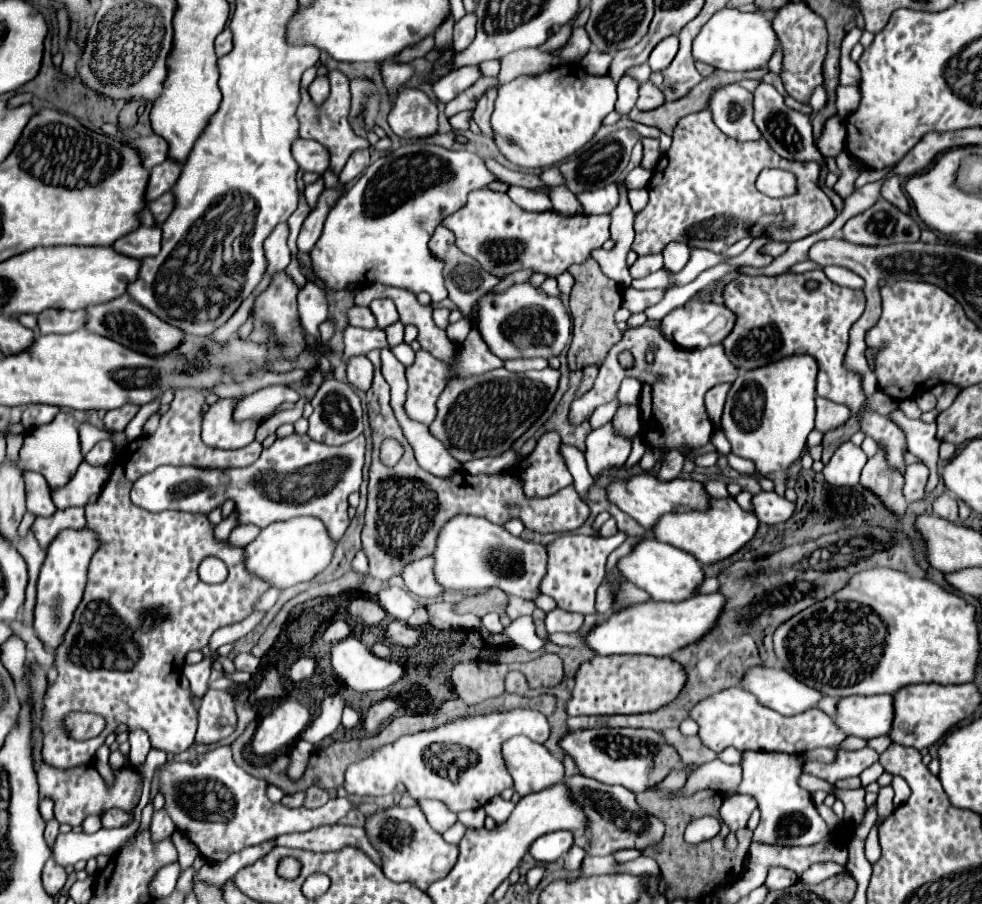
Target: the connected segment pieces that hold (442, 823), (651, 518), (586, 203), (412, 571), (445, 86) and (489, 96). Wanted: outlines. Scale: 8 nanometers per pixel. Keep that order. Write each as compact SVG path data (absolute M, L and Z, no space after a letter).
M420 800L418 802L420 808L424 810L430 826L436 830L436 832L444 832L450 824L448 820L454 820L454 816L450 816L452 812L448 812L444 808L444 804L440 804L440 800Z
M652 474L632 476L628 482L614 482L608 488L608 494L610 494L610 502L614 502L620 510L630 514L646 530L652 530L656 526L658 516L664 516L670 512L678 512L678 514L692 512L692 510L706 512L710 508L710 500L712 500L712 496L706 492L704 484L700 484L700 482L680 480L680 478L674 478L670 482L660 482Z
M610 184L606 188L580 194L578 200L582 202L582 206L588 214L610 214L612 208L616 208L618 188L616 188L616 184Z
M422 558L406 566L402 574L406 586L410 592L422 598L436 598L444 594L444 588L436 584L436 578L432 576L432 558Z
M478 64L468 66L468 68L456 68L456 70L448 72L446 76L442 76L440 80L436 80L436 84L434 84L434 94L436 94L442 102L450 102L450 100L456 98L462 90L466 90L468 86L472 86L472 82L476 82L478 78L482 78L482 72L480 72Z
M490 88L480 100L478 100L478 106L472 114L474 122L480 126L482 134L490 136L492 138L492 128L490 128L490 116L492 116L492 110L494 110L494 100L496 100L496 88Z

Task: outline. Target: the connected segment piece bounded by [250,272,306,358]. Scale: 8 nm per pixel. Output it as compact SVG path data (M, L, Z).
M278 272L274 276L274 280L270 282L270 286L266 288L266 292L262 292L256 298L256 302L254 302L254 318L256 318L256 324L254 324L254 330L252 330L250 338L254 342L268 342L268 330L262 326L262 322L272 324L272 328L276 332L278 346L286 346L284 352L286 352L288 358L296 358L302 352L302 348L306 348L302 326L298 322L298 310L296 310L296 294L298 294L298 290L300 288L284 272Z

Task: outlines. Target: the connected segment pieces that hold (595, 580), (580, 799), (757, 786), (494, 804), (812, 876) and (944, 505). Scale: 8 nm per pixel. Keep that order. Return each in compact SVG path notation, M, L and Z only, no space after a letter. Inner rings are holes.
M618 532L610 538L602 536L582 536L582 534L562 534L554 542L548 544L548 572L542 580L542 594L552 596L558 608L566 612L580 614L596 614L600 618L608 618L606 614L598 614L594 608L594 596L598 586L606 576L606 558L612 550L616 550L628 538L626 532Z
M576 774L572 778L564 778L562 782L566 782L572 788L572 796L576 796L574 800L584 808L584 812L590 820L588 834L574 834L576 844L582 846L588 854L608 856L608 854L614 854L622 848L644 850L650 844L658 844L664 838L664 832L666 832L664 822L658 816L642 810L636 802L636 794L632 794L628 788L608 786L598 780L586 778L582 774Z
M744 752L742 770L744 778L738 786L738 794L750 794L758 802L760 824L754 830L754 840L780 846L810 846L822 840L830 840L832 830L820 818L812 796L798 784L806 758L800 754L784 752Z
M500 796L492 798L492 800L484 806L484 810L488 812L488 816L492 816L492 818L496 820L496 824L502 824L502 822L510 816L512 808L514 808L514 802L506 802L506 800L502 800Z
M820 862L820 864L812 864L812 868L808 868L806 872L802 872L798 876L798 882L806 882L806 884L820 884L822 880L834 876L834 874L842 874L844 866L840 864L830 864L830 862Z
M942 494L934 500L934 514L944 518L944 520L950 520L950 522L956 522L958 520L958 504L952 496L948 494Z

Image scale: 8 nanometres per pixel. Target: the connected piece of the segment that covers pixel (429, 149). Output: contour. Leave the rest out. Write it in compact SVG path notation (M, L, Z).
M412 142L404 144L394 152L372 162L356 184L342 194L336 204L330 208L324 230L310 252L312 272L328 290L346 290L350 284L384 284L394 288L404 288L414 294L428 292L432 302L446 298L442 268L444 262L438 256L432 256L428 242L434 228L458 208L466 204L466 196L472 190L480 190L494 182L496 176L486 168L484 160L466 150L446 150L438 144Z

